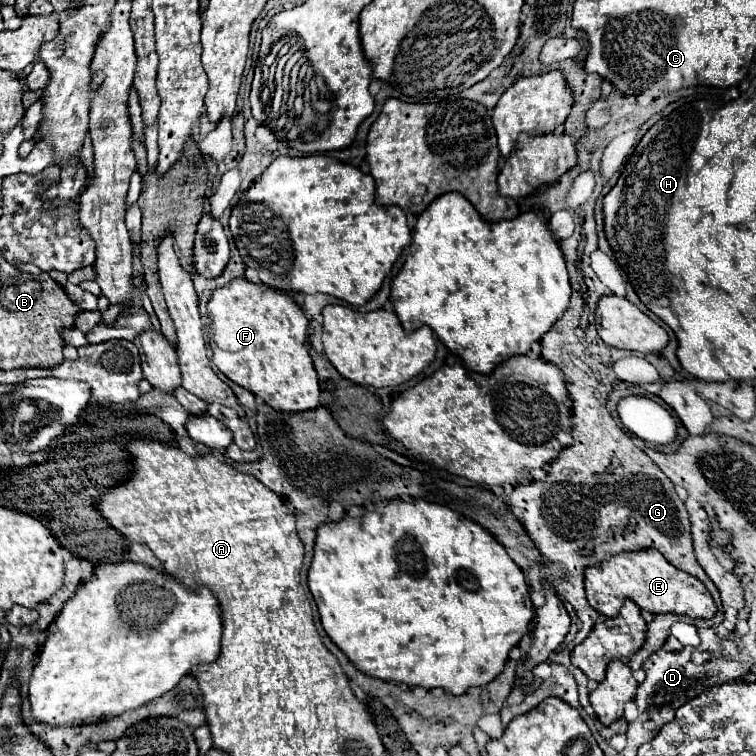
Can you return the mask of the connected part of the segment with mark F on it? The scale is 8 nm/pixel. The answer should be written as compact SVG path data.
M237 279L217 291L213 291L207 305L207 315L211 323L211 351L217 369L229 377L233 383L261 397L269 407L281 413L303 413L319 407L321 389L313 361L309 357L309 319L301 307L293 301L289 293L269 289L267 285L255 285L247 279Z

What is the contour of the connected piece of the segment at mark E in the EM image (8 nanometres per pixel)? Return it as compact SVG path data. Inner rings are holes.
M651 549L637 553L619 553L603 561L599 567L589 567L585 573L585 591L589 605L605 617L617 617L625 599L635 601L651 615L677 613L695 619L711 619L717 613L711 593L699 579L685 571L679 571L661 553Z

